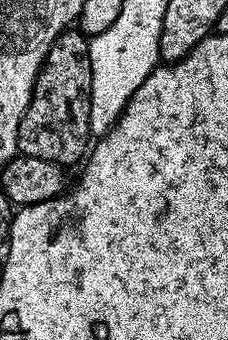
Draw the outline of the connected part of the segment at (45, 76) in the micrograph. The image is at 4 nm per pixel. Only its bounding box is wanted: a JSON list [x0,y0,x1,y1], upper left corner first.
[16,30,92,166]

